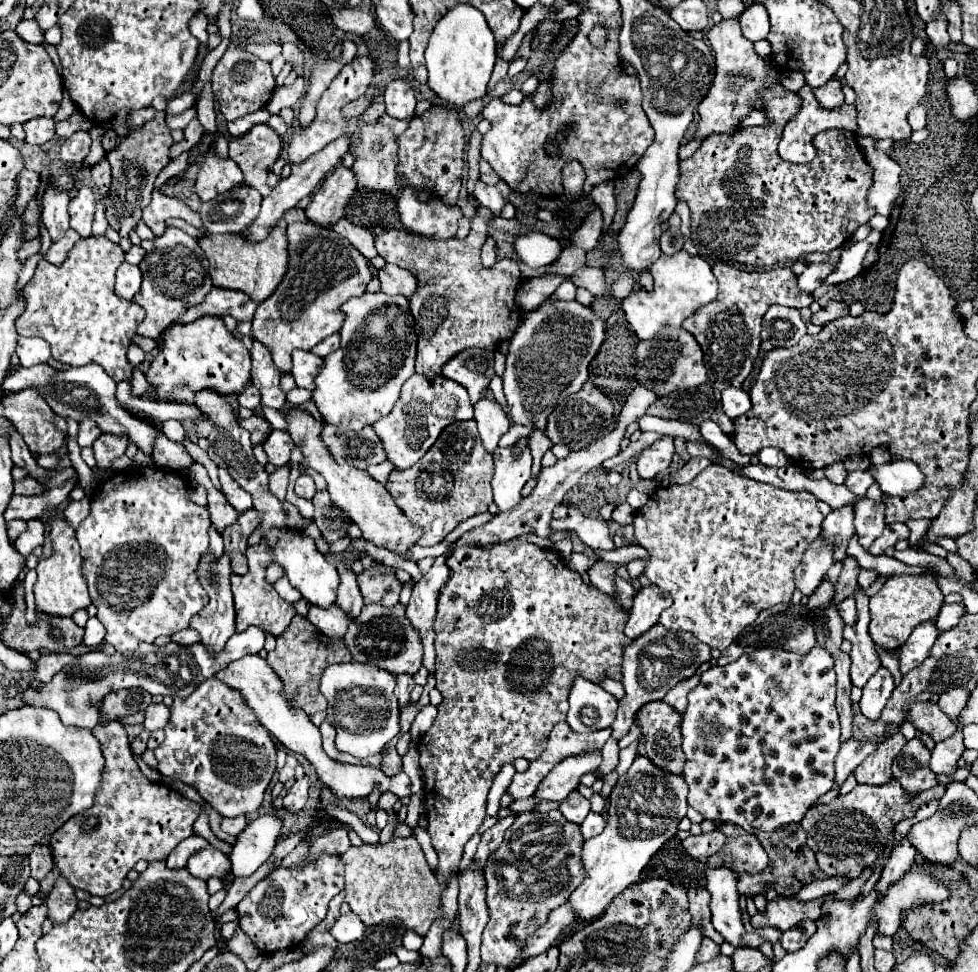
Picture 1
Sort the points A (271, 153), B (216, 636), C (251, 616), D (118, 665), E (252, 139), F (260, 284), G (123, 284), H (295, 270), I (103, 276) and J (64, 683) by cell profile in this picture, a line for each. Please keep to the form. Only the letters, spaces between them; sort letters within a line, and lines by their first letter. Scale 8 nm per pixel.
A E
B
C
D J
F
G
H
I

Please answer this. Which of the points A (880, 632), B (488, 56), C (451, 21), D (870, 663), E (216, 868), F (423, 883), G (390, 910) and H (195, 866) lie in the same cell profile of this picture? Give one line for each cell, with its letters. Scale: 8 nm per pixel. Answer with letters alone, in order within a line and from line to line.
A
B C
D
E H
F G

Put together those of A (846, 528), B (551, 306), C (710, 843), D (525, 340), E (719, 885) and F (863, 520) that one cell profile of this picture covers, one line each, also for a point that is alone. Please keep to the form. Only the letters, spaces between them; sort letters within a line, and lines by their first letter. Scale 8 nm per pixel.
A
B D
C
E
F

